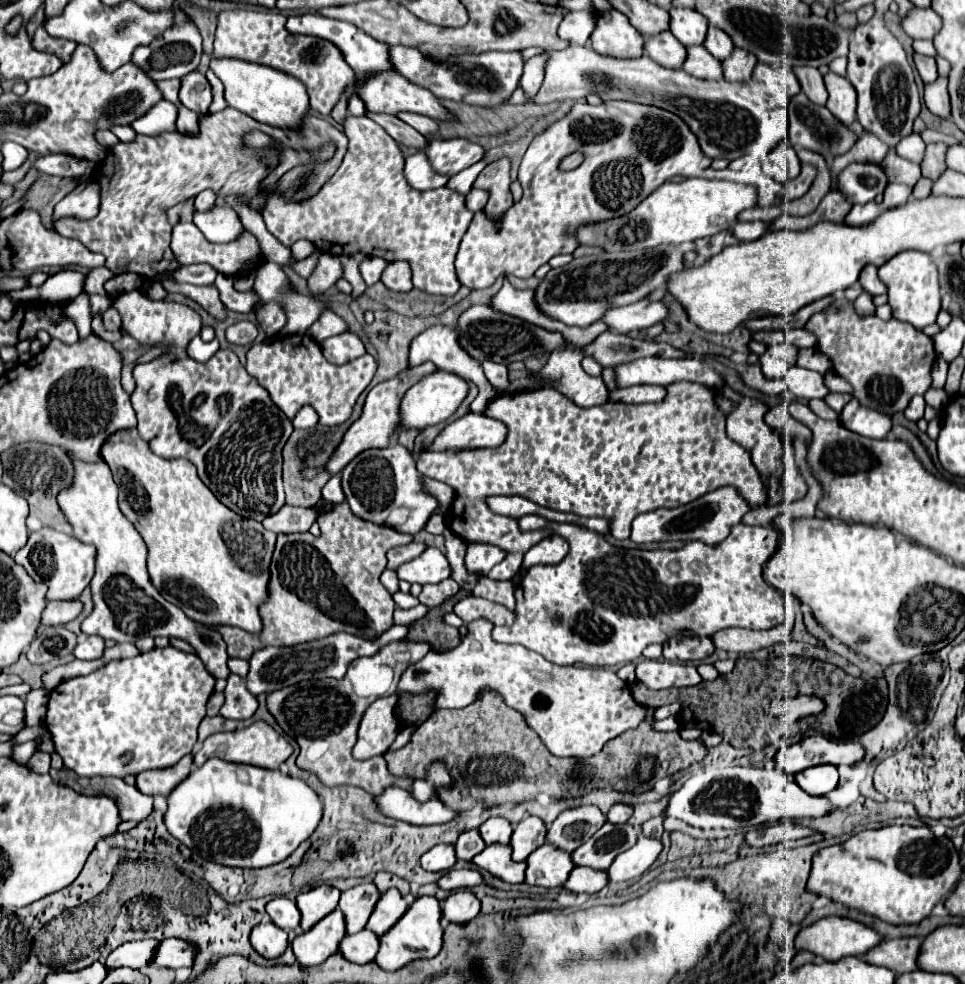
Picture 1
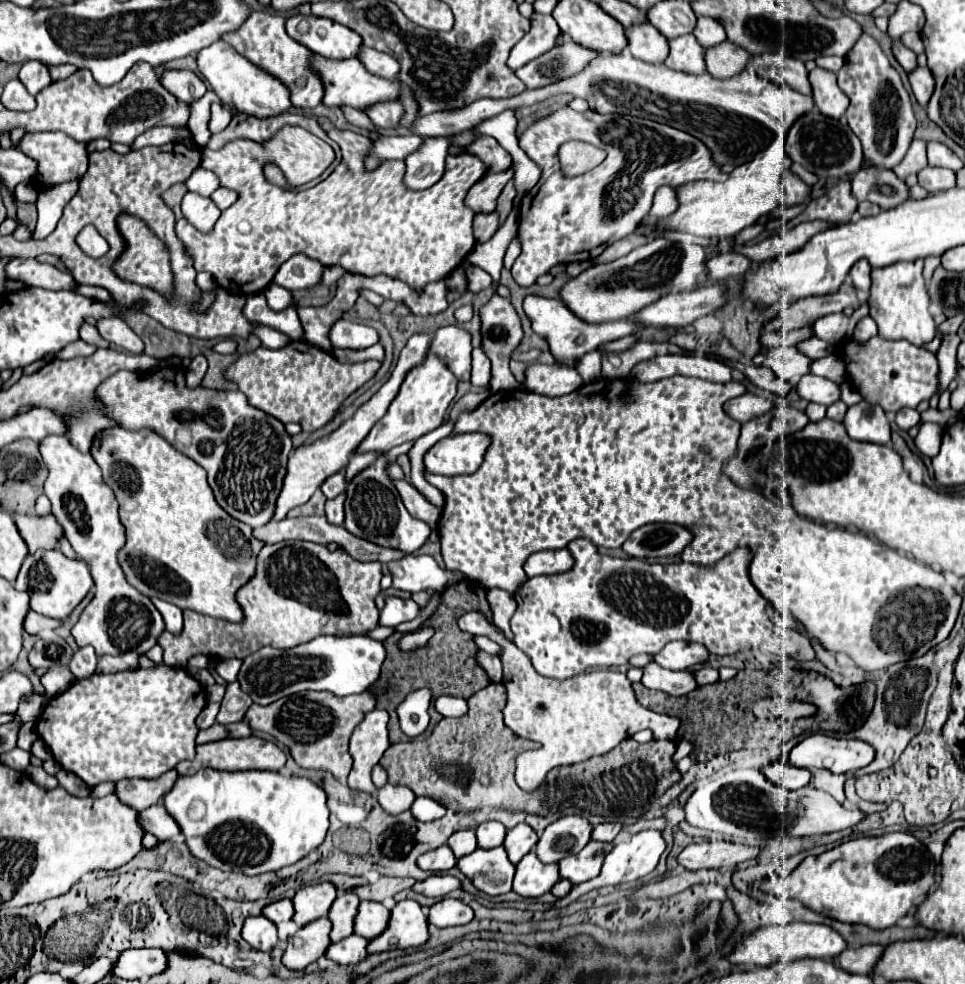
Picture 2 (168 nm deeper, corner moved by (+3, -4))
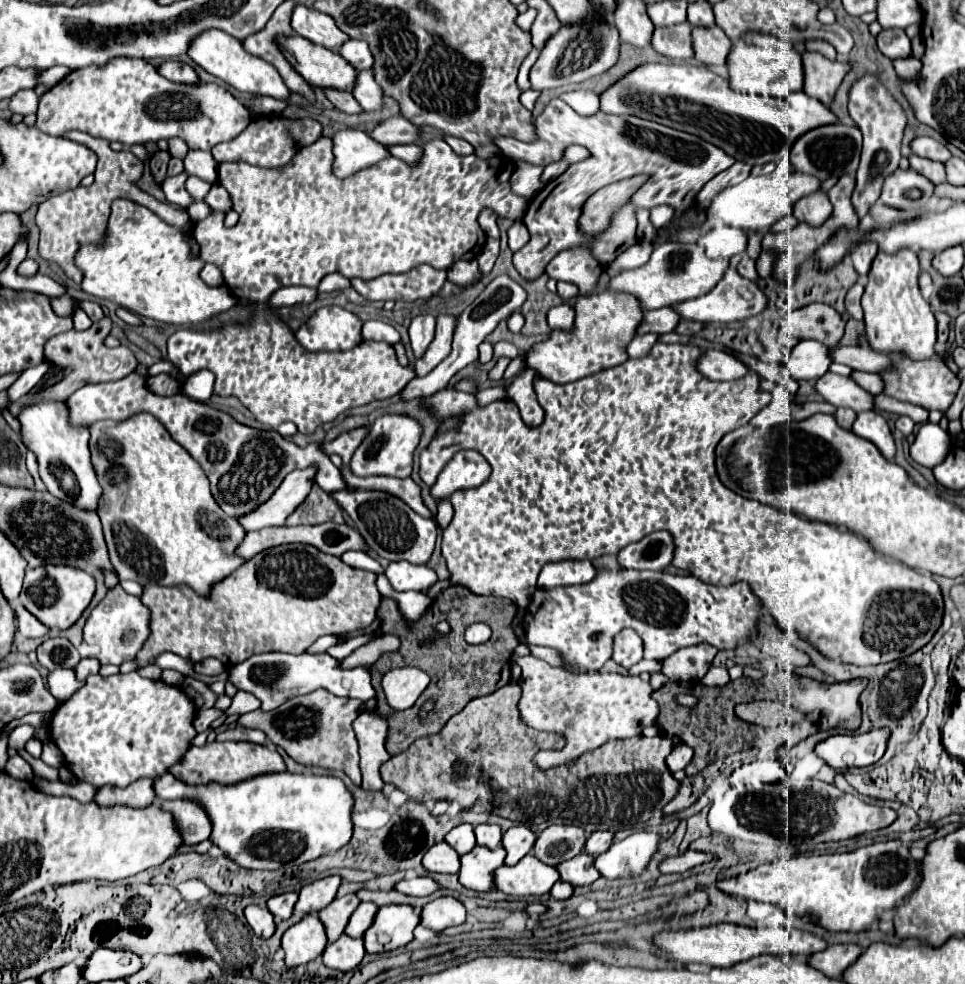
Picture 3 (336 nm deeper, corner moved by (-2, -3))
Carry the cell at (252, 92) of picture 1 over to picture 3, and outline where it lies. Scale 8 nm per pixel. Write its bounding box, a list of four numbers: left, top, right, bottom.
[187,29,289,101]

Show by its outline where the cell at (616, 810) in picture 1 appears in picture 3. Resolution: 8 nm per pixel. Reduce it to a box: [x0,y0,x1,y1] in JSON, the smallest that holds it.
[585,831,613,857]

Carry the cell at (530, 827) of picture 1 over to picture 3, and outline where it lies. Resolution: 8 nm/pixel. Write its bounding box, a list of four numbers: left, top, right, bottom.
[503,825,537,865]

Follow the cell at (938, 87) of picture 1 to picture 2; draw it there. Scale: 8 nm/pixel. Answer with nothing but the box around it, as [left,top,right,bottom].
[908,68,936,108]

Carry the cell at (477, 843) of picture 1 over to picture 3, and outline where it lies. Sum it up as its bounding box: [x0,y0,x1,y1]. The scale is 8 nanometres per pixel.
[445,823,477,855]

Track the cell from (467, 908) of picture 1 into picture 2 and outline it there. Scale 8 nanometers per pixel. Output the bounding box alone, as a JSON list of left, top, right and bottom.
[428,898,474,928]

